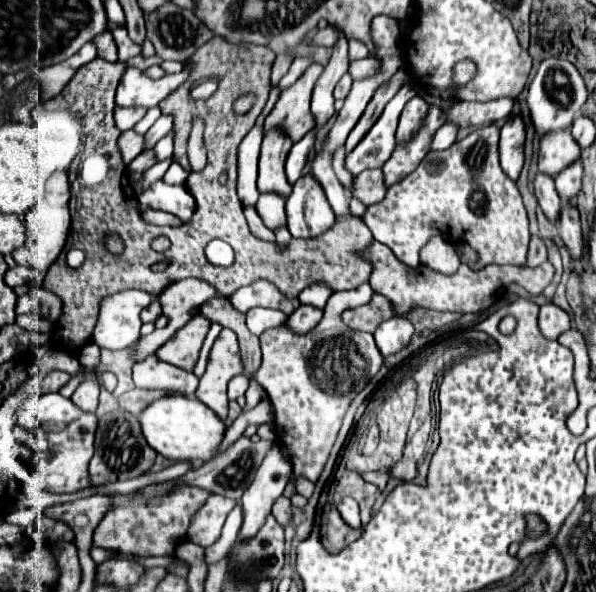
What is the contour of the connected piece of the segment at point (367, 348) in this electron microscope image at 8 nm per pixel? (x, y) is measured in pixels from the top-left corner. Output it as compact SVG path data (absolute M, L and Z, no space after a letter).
M369 282L353 290L333 292L325 306L325 318L311 332L295 334L281 324L267 328L261 334L263 362L255 374L246 376L254 378L265 388L275 410L277 440L291 452L295 478L283 492L287 498L297 494L297 478L307 478L311 482L319 480L351 400L367 386L383 364L383 356L375 346L373 334L355 332L341 322L343 310L367 304L371 296L373 290Z

